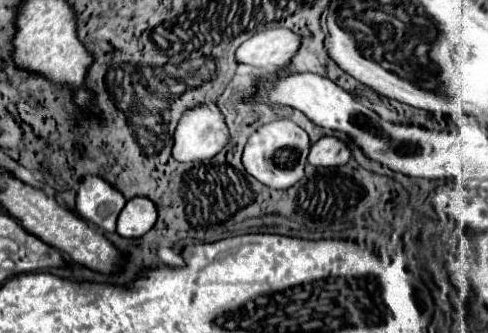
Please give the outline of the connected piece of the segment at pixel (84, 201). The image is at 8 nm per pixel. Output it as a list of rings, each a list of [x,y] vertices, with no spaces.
[[[84,178],[80,182],[80,190],[76,194],[76,208],[82,220],[106,230],[116,230],[118,214],[122,212],[126,198],[116,194],[108,182],[100,182],[100,178]]]

